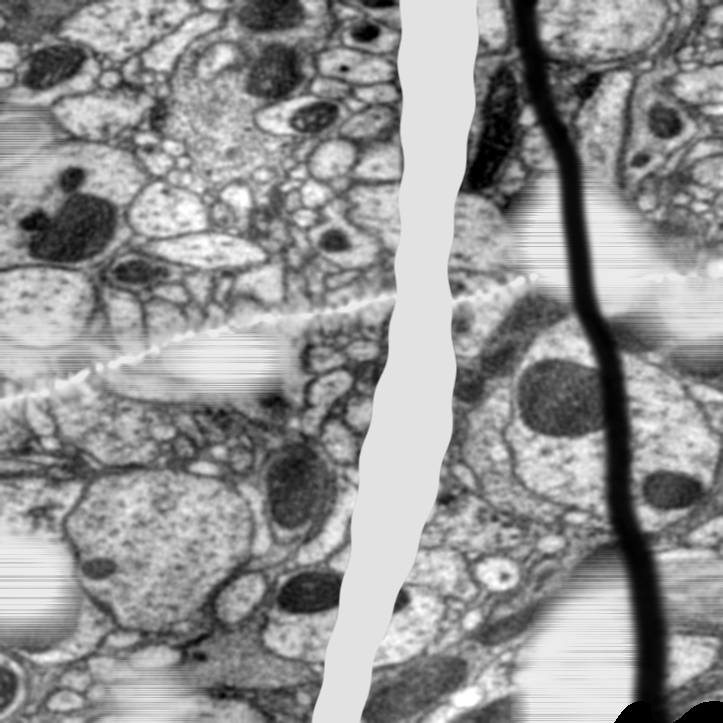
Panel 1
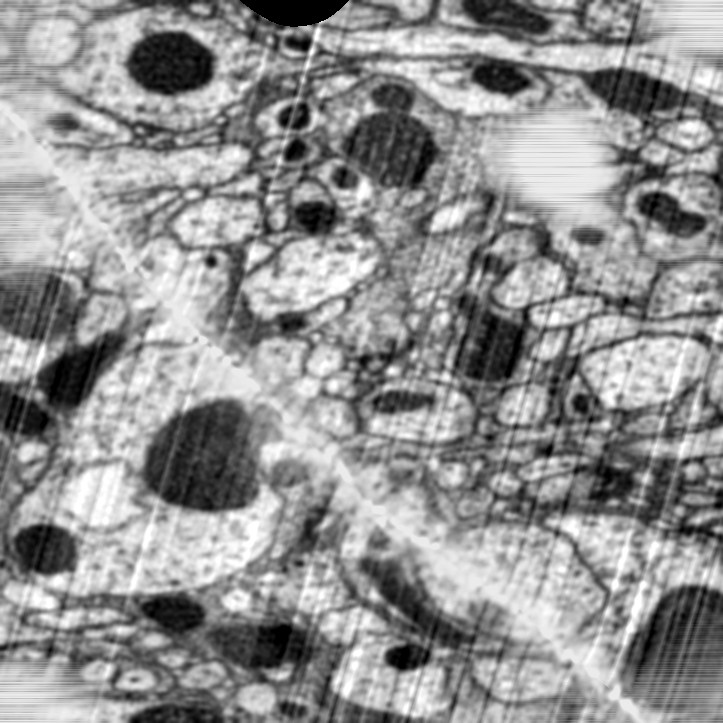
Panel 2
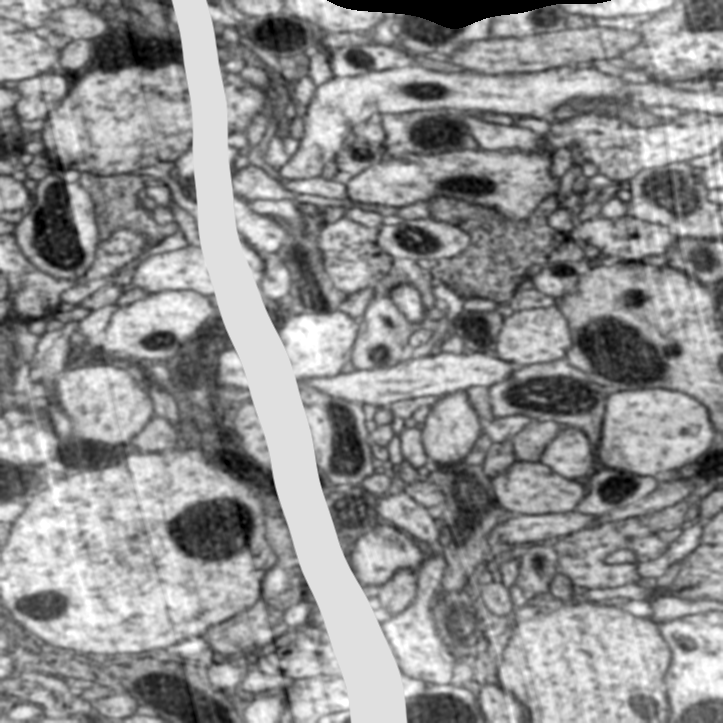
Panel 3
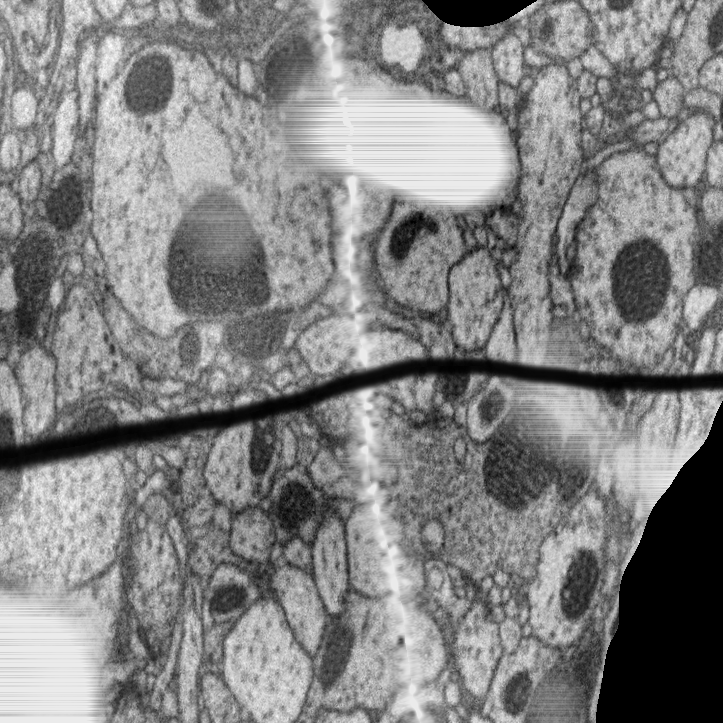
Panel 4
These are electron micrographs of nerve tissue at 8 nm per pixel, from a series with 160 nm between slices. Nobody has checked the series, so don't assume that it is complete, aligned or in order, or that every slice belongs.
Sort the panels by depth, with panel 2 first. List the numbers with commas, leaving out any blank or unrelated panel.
2, 4, 1, 3

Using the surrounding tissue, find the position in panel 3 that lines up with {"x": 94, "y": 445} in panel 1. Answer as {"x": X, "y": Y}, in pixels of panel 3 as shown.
{"x": 630, "y": 570}

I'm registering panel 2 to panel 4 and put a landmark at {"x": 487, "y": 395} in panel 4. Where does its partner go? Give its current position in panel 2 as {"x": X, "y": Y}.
{"x": 338, "y": 193}

